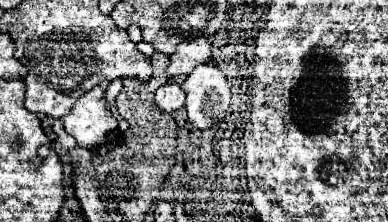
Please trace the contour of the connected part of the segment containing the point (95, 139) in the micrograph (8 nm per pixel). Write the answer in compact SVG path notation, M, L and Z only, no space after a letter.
M101 86L85 92L61 122L65 132L71 134L81 148L97 146L107 132L117 128L117 120L103 100Z

